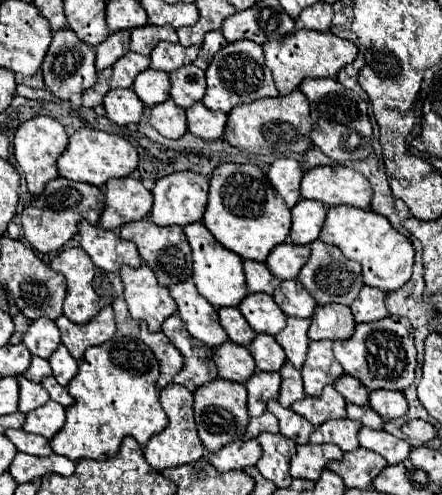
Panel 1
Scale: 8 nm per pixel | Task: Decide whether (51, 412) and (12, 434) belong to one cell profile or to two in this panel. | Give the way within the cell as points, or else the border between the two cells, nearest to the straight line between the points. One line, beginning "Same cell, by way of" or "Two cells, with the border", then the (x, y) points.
Two cells, with the border (23, 429), (28, 433), (34, 435), (41, 435), (42, 437), (46, 437), (46, 439), (49, 440)

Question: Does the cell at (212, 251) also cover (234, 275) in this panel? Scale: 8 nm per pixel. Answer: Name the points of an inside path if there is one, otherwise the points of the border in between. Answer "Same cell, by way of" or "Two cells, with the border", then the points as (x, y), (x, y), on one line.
Same cell, by way of (232, 279)

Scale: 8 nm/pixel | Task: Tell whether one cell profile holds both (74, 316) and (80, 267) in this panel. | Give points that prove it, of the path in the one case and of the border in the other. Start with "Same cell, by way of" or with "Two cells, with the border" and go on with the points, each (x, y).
Same cell, by way of (77, 316), (87, 310)

